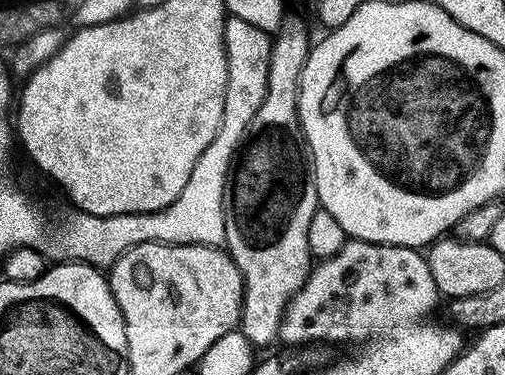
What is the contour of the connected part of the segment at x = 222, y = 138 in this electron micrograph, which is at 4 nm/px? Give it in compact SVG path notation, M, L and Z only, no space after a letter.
M233 16L224 20L223 45L227 48L227 90L221 127L213 143L209 143L209 147L205 147L205 151L197 159L193 175L189 175L189 183L185 183L181 195L177 195L177 199L169 207L165 207L159 213L150 214L150 240L164 241L167 245L226 246L223 206L229 193L229 174L240 152L249 123L267 98L267 68L271 62L272 44L268 30L258 29L253 27L253 23L245 23L245 19Z

